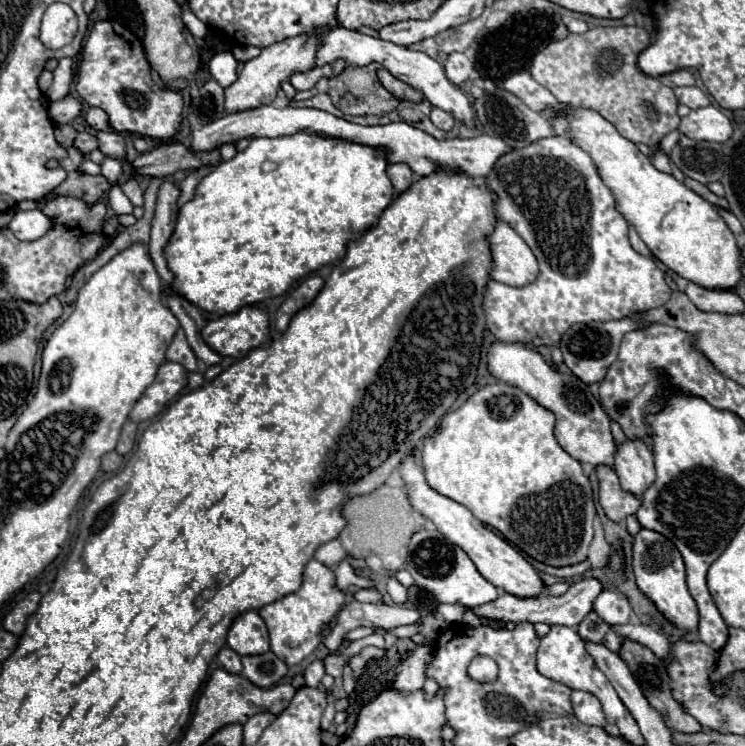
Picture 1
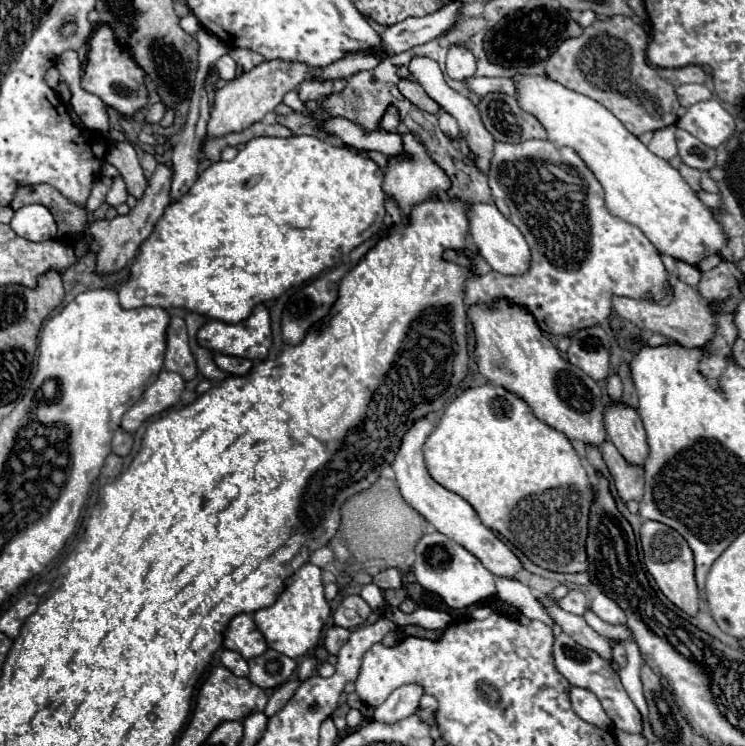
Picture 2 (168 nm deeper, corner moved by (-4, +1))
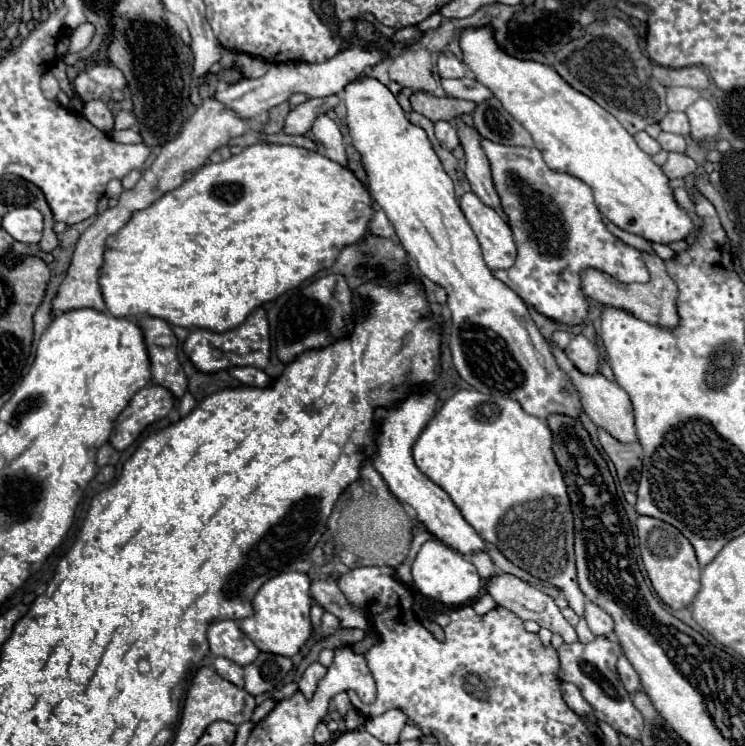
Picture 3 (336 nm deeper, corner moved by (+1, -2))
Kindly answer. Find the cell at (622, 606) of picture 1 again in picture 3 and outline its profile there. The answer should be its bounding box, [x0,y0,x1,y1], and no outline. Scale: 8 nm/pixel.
[584,602,614,636]

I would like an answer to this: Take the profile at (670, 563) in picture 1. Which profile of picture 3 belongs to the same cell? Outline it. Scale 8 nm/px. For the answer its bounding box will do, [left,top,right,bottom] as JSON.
[636,516,700,610]

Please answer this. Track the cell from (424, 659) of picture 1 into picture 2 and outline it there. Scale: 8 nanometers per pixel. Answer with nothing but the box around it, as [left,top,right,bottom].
[373,685,421,723]

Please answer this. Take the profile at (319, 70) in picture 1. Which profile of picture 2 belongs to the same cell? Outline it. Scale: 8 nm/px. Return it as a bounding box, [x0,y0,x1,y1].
[299,81,333,103]

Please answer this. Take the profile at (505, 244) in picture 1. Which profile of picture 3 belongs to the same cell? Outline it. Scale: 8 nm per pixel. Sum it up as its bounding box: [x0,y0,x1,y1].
[460,192,516,270]

